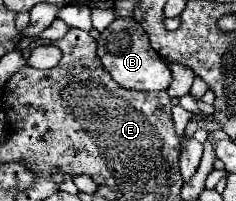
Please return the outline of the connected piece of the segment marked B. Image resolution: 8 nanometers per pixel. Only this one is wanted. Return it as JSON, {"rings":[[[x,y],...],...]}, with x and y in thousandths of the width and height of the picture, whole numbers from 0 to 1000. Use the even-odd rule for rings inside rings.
{"rings":[[[496,90],[419,199],[411,279],[428,289],[453,358],[479,378],[496,418],[547,448],[708,448],[725,418],[725,348],[682,299],[682,279],[640,239],[631,189],[606,139],[589,139],[589,109],[564,90]]]}

